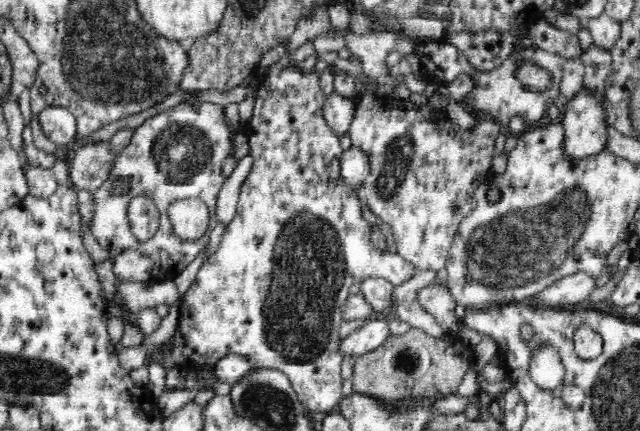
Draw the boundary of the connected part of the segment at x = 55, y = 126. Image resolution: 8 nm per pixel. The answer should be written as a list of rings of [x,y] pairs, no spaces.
[[[47,106],[40,114],[40,125],[56,145],[70,144],[76,140],[78,121],[67,108]]]

